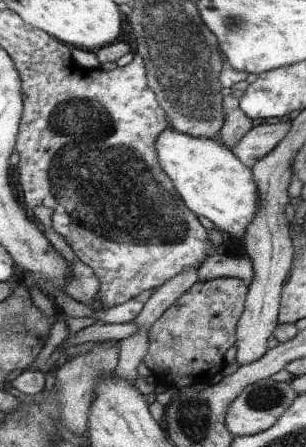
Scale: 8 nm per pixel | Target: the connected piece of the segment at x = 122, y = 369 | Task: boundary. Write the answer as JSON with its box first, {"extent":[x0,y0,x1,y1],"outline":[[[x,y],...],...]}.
{"extent":[114,270,198,380],"outline":[[[184,270],[184,272],[180,272],[178,276],[166,280],[166,284],[158,286],[154,292],[150,292],[150,298],[146,300],[144,308],[142,308],[142,310],[138,312],[138,316],[134,318],[134,322],[140,324],[140,332],[138,332],[136,336],[124,338],[124,340],[120,340],[120,342],[114,344],[114,346],[116,346],[116,354],[118,354],[118,362],[116,362],[114,372],[116,372],[118,376],[124,376],[124,378],[128,378],[128,380],[136,380],[136,378],[140,376],[140,374],[136,372],[136,368],[138,368],[138,364],[142,364],[144,356],[148,354],[148,328],[150,328],[172,304],[176,304],[176,300],[178,300],[184,292],[188,292],[188,288],[192,288],[196,282],[198,282],[198,270]]]}

